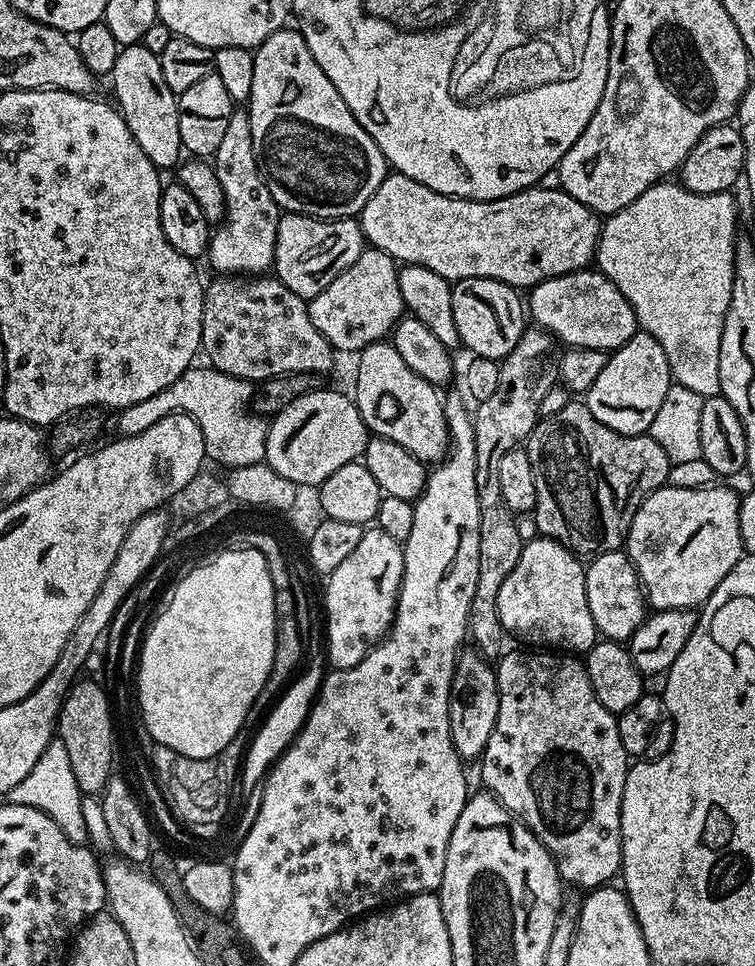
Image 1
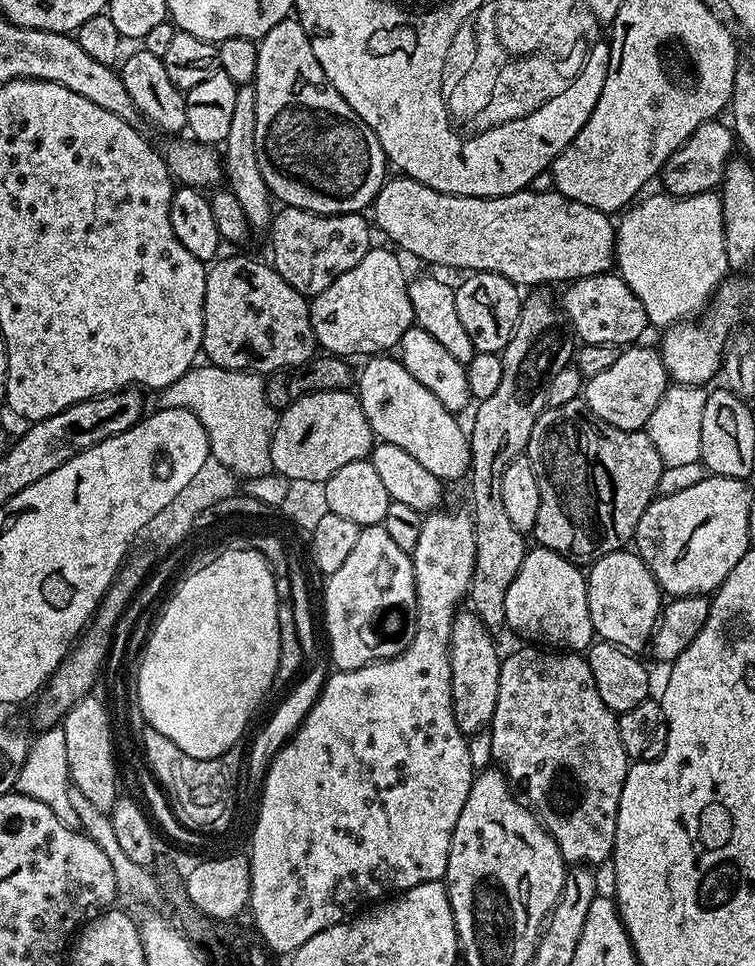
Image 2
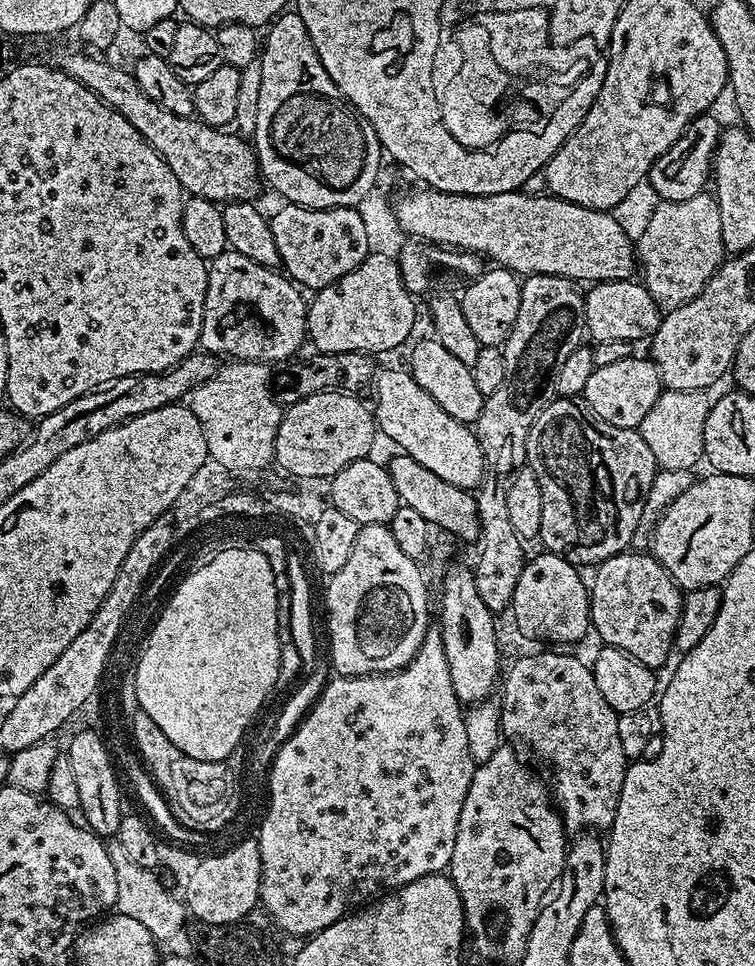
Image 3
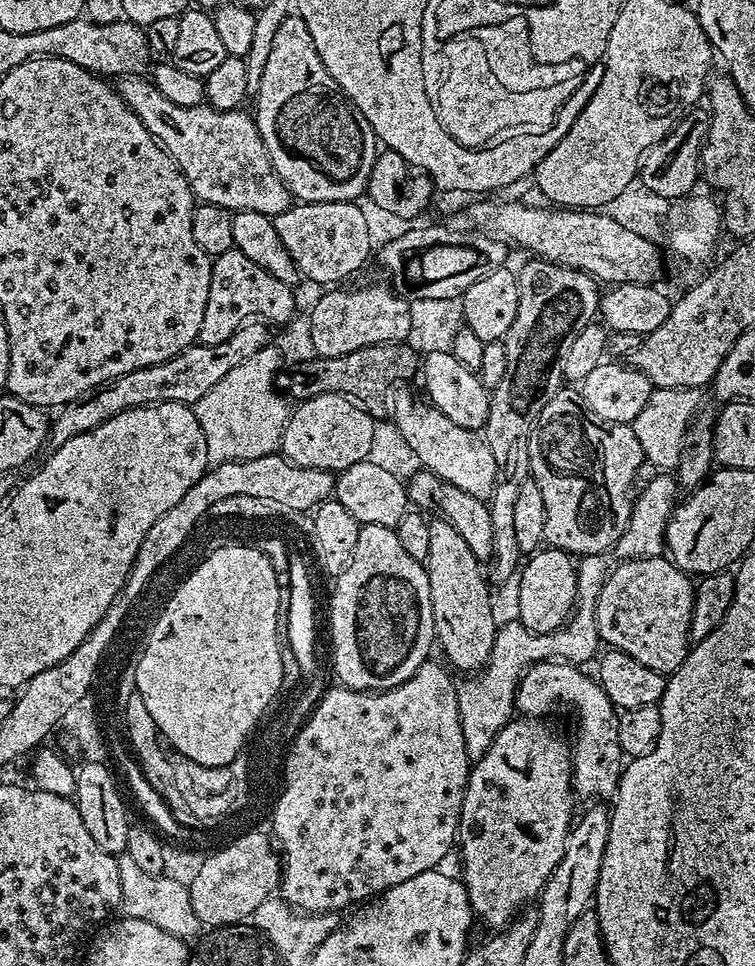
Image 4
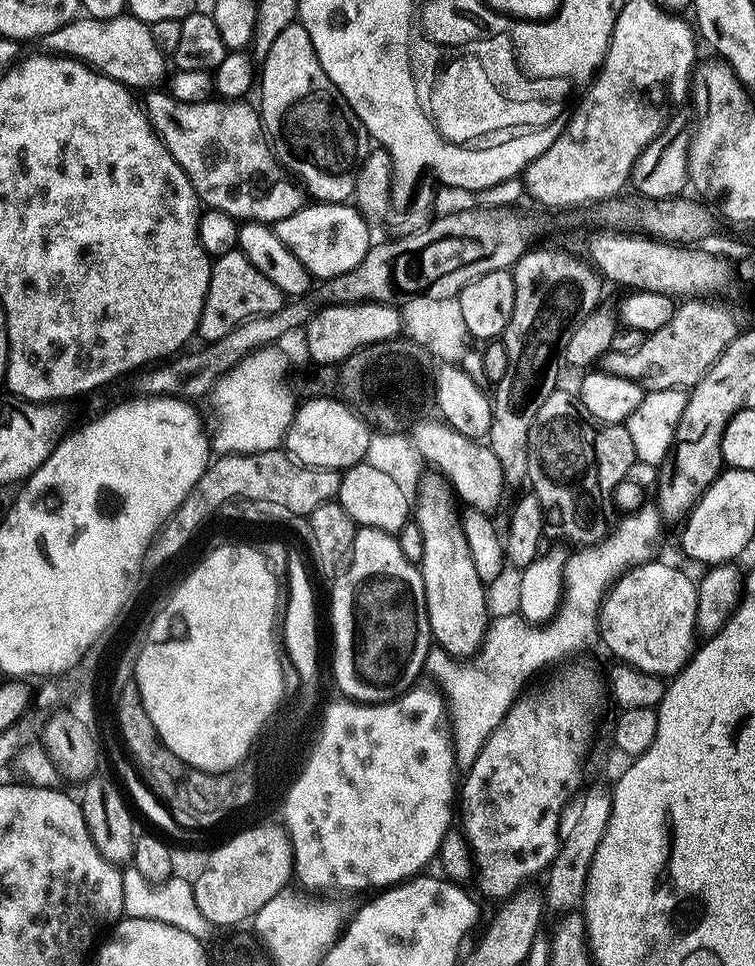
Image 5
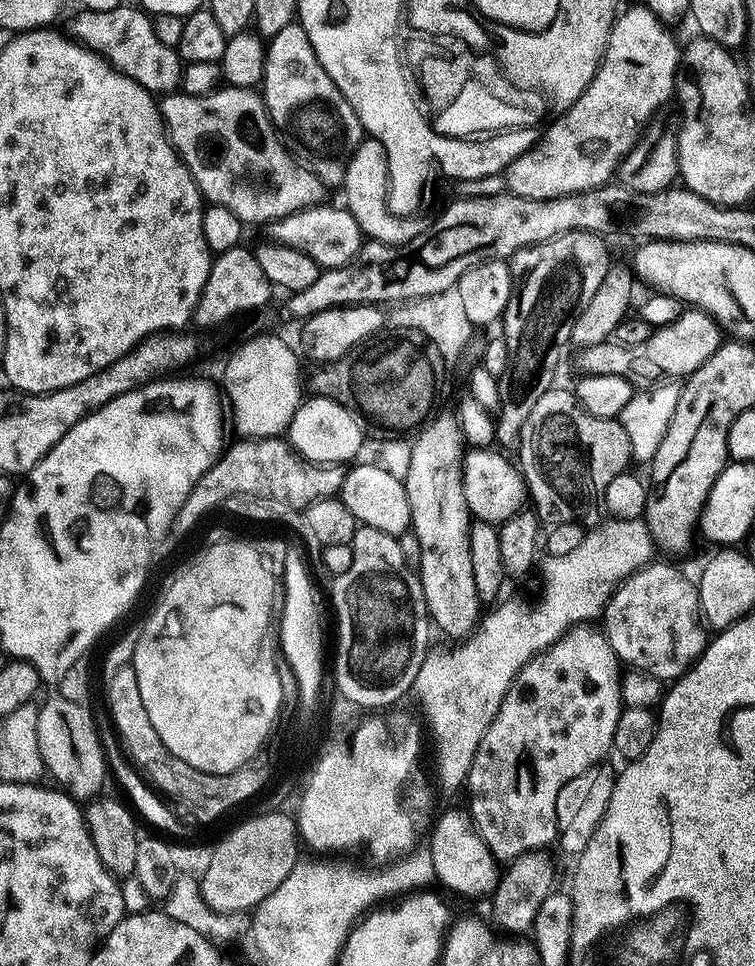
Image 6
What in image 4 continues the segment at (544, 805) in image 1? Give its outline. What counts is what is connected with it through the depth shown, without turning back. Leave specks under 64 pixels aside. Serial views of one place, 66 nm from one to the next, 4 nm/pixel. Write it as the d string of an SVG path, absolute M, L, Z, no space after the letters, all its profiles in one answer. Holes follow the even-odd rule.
M541 660L539 663L533 664L531 667L526 667L523 672L523 676L520 679L520 684L517 686L516 700L515 700L515 711L520 714L540 714L536 712L544 712L547 710L551 704L565 704L568 708L573 708L576 711L576 744L571 745L572 749L572 787L574 789L575 795L580 796L608 796L608 798L615 797L616 787L620 784L620 773L622 771L622 753L620 747L618 746L618 709L612 705L610 698L602 690L602 686L595 679L592 680L587 676L586 673L580 672L581 670L577 665L569 662L553 662L549 660Z

